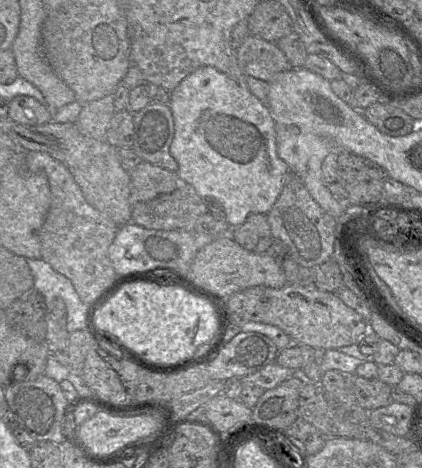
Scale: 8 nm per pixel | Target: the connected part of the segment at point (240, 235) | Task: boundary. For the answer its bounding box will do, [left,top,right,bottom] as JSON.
[230,214,273,254]

